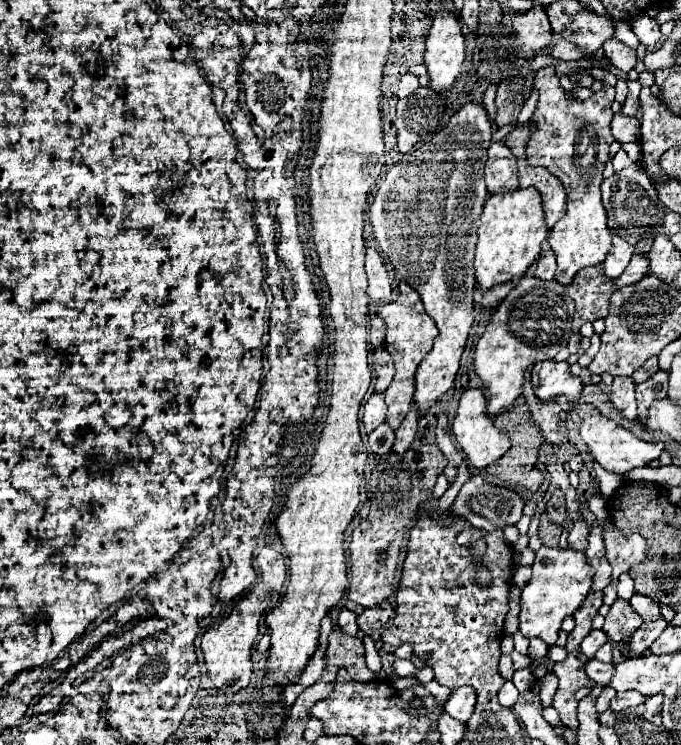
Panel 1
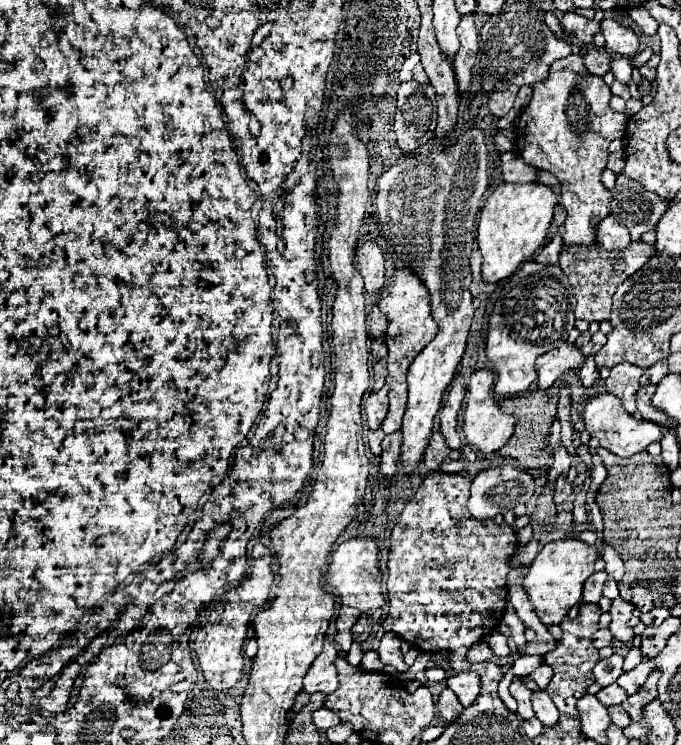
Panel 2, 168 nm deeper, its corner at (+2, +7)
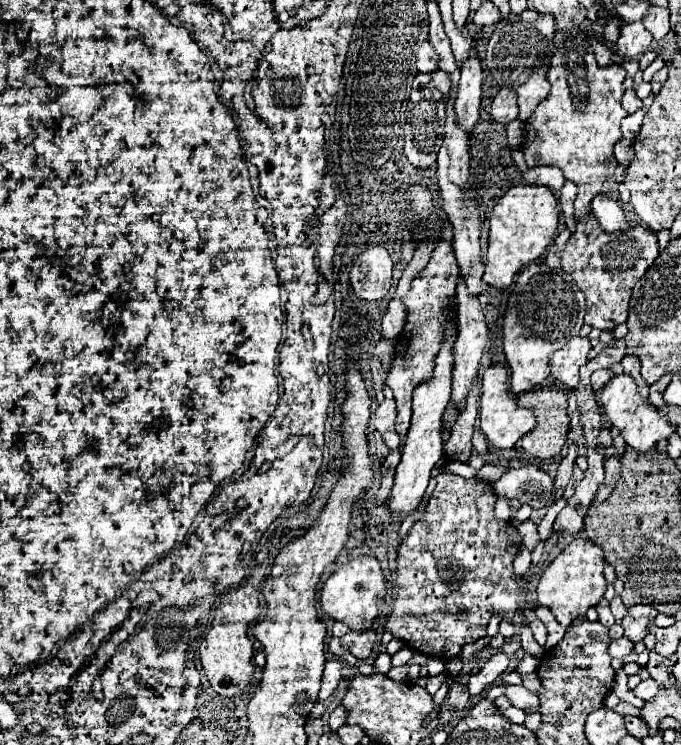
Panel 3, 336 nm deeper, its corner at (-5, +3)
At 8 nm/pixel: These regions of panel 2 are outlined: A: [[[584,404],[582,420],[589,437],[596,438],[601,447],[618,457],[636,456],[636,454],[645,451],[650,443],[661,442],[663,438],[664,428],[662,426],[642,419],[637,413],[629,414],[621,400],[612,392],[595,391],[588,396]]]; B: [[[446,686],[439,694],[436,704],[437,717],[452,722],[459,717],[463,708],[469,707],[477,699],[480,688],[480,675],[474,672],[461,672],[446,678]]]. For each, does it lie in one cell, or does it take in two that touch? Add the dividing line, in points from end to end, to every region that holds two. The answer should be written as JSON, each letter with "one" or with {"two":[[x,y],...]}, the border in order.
{"A":"one","B":{"two":[[446,686],[456,694],[463,707]]}}

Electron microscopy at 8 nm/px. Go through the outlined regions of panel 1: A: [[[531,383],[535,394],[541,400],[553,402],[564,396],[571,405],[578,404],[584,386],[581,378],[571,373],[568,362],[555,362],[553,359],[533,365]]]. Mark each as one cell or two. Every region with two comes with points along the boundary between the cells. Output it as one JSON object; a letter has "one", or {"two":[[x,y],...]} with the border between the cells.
{"A":"one"}

